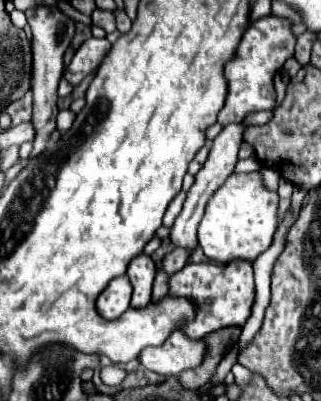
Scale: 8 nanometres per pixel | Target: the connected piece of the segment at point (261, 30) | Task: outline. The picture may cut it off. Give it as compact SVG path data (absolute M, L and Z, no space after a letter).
M265 16L253 22L241 42L233 58L225 64L225 78L227 78L227 100L223 110L219 112L217 122L221 126L231 122L243 122L243 118L251 112L269 110L275 104L275 88L273 88L273 76L277 70L281 70L283 62L293 56L295 36L289 30L289 20Z

